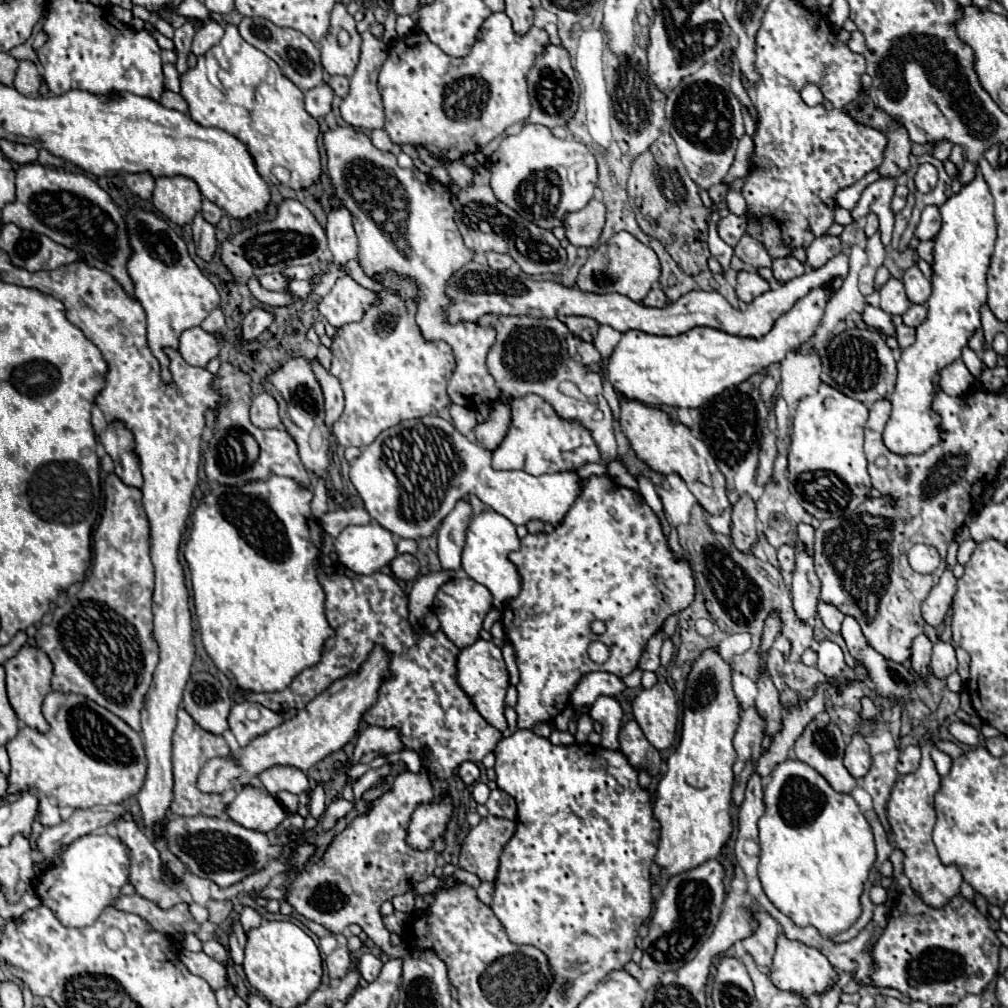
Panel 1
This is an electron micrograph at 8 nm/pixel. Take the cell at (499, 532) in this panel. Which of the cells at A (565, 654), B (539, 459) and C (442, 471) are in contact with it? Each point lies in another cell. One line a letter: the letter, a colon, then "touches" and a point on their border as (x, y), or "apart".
A: touches (517, 572)
B: apart
C: touches (504, 516)

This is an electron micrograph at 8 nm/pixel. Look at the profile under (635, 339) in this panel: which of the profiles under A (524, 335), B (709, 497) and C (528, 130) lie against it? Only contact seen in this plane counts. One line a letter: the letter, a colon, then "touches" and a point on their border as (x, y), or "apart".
A: touches (599, 370)
B: touches (641, 402)
C: apart

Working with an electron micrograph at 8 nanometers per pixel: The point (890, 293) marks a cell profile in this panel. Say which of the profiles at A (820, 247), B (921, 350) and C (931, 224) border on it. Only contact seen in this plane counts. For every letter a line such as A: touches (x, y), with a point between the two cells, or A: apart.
A: apart
B: apart
C: apart

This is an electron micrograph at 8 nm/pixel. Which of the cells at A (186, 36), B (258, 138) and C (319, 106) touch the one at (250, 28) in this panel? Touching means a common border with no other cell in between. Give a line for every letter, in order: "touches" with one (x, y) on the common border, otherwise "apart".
A: apart
B: touches (269, 57)
C: touches (315, 87)

